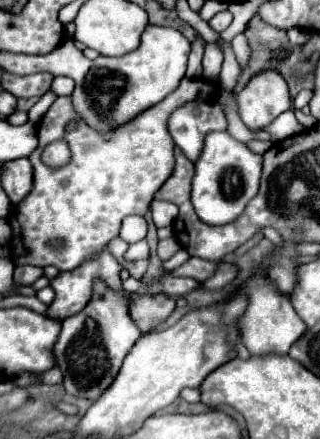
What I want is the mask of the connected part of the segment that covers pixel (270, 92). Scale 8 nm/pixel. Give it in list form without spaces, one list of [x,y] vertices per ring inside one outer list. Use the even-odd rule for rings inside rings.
[[[270,69],[256,73],[242,93],[238,93],[238,107],[244,125],[252,131],[260,131],[292,107],[288,85],[278,73],[270,73]]]

